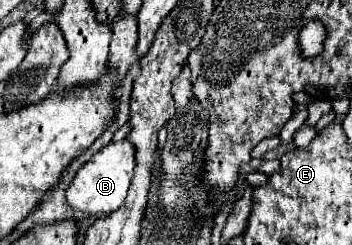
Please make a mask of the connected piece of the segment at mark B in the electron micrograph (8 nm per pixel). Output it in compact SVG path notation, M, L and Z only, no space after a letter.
M126 139L118 143L108 143L88 163L84 163L78 169L74 181L66 189L66 203L74 211L94 217L106 217L124 205L126 191L132 181L132 171L134 171L134 145L130 145Z

